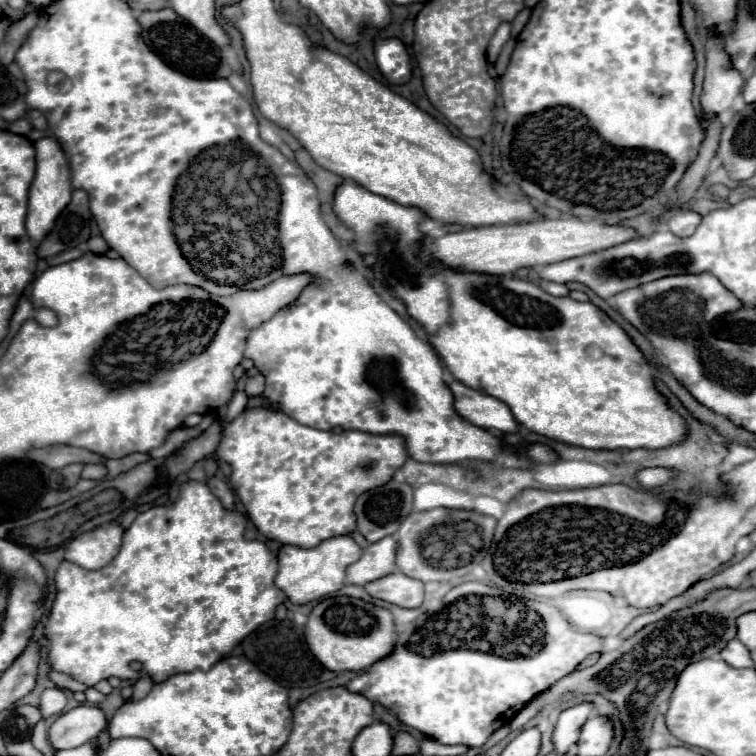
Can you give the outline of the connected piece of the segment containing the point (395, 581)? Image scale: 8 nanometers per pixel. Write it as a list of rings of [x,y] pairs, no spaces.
[[[402,572],[388,574],[380,580],[368,582],[364,588],[370,596],[386,600],[402,608],[416,608],[424,600],[424,584],[414,578],[408,578]]]

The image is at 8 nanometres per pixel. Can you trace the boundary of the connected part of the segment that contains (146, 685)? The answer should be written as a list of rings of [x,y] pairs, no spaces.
[[[144,674],[144,676],[140,676],[138,680],[136,680],[136,684],[134,684],[134,696],[132,696],[132,700],[138,700],[138,698],[144,698],[148,692],[150,692],[150,688],[152,688],[152,678],[148,676],[148,674]]]

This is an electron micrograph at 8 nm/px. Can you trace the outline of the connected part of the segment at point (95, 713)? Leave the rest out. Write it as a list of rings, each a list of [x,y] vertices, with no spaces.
[[[78,706],[54,720],[50,726],[50,742],[56,750],[76,748],[104,732],[108,726],[104,712],[98,706]]]

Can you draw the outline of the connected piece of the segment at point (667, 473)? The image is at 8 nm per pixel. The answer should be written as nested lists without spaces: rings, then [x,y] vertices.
[[[646,468],[646,470],[638,472],[638,482],[644,488],[652,488],[652,486],[660,486],[660,484],[668,482],[672,476],[674,476],[674,472],[668,468]]]

